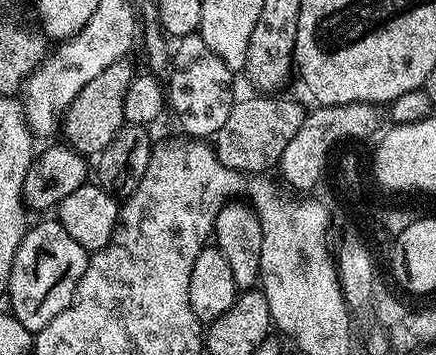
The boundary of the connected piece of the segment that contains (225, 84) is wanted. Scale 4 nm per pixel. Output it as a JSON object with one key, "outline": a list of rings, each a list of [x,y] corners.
{"outline":[[[200,34],[183,36],[173,45],[172,59],[169,61],[168,108],[178,115],[178,124],[190,138],[213,138],[220,126],[228,119],[228,114],[236,102],[233,80],[235,73],[212,50]]]}

